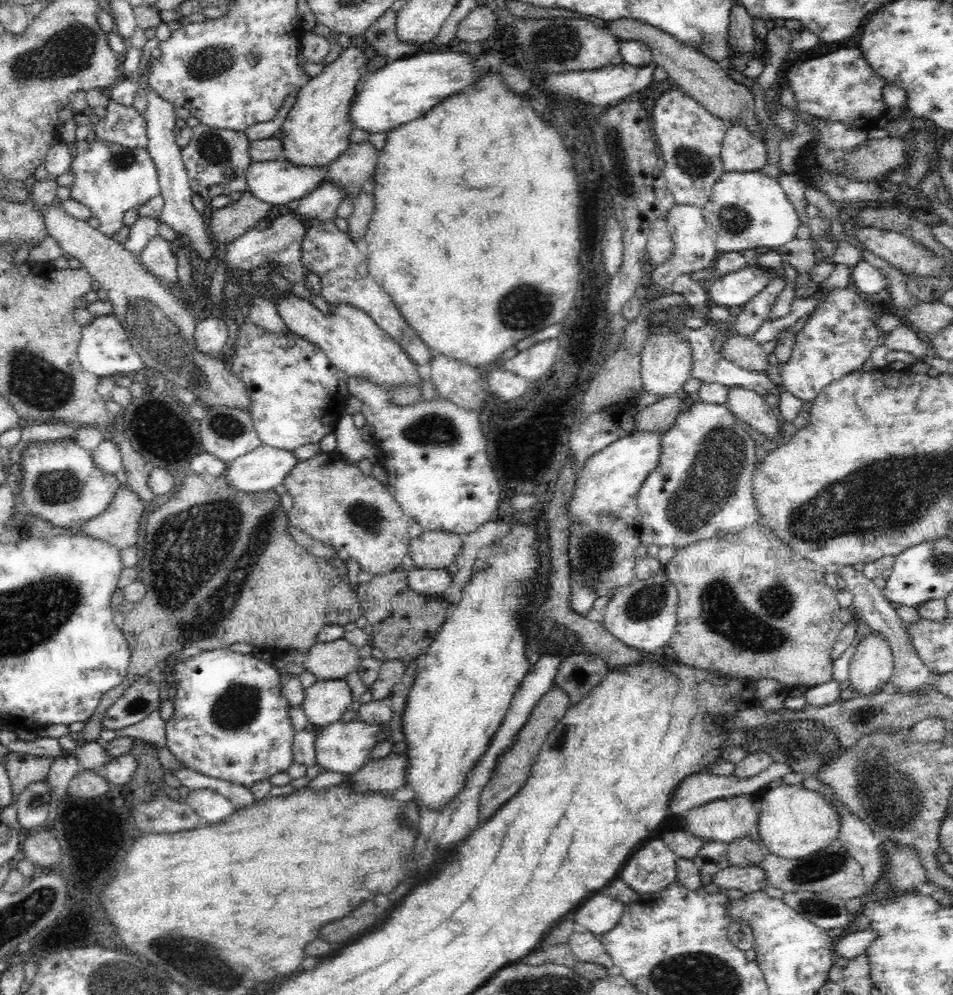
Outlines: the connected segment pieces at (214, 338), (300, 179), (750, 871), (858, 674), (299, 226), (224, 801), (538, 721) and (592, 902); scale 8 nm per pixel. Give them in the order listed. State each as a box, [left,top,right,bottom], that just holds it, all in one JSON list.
[[195,316,228,357],[246,160,330,205],[706,864,766,893],[850,630,893,698],[217,213,312,284],[184,788,236,824],[479,688,570,823],[571,892,625,935]]

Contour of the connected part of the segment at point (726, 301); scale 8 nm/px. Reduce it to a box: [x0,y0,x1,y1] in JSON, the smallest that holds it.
[707,262,770,310]

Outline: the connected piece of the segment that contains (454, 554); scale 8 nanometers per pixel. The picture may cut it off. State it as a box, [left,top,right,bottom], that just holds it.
[408,531,463,569]

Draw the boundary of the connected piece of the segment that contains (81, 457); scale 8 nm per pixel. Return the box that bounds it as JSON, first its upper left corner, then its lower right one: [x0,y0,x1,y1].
[14,438,120,526]

